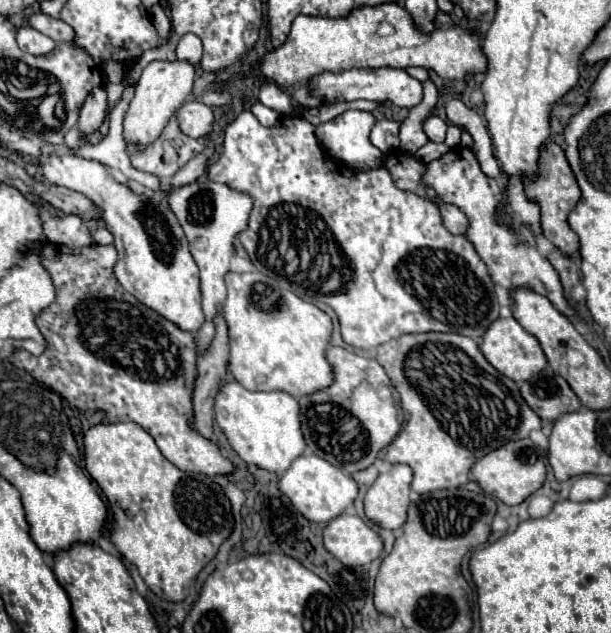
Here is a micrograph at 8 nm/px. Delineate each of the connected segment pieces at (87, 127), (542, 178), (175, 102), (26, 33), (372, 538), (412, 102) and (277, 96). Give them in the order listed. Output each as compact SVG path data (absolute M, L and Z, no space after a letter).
M97 87L89 93L89 97L85 99L85 105L81 109L81 115L79 115L79 131L85 135L85 137L93 137L105 117L105 107L107 107L107 93L103 87Z
M551 141L551 143L545 145L545 149L541 151L541 157L539 157L539 175L533 181L527 181L525 189L527 189L529 199L537 201L539 207L541 207L543 237L549 239L553 245L557 245L567 255L577 251L579 241L577 241L577 235L571 231L571 227L567 223L567 215L575 209L575 205L581 197L581 191L579 191L579 185L575 181L575 175L573 175L571 167L565 159L565 153L557 143Z
M179 59L175 63L153 61L143 69L143 75L135 85L135 95L123 119L123 137L127 145L135 145L137 149L147 149L147 145L151 145L151 141L155 141L155 137L163 133L163 129L167 127L167 121L189 99L193 77L195 77L193 65Z
M25 25L17 31L17 43L23 51L31 53L31 55L37 55L37 57L47 57L51 55L51 49L55 49L55 41L51 41L51 37L35 31L33 27Z
M341 513L323 529L323 545L345 567L367 565L381 555L381 537L357 515Z
M379 67L379 69L349 69L339 73L319 73L309 79L309 95L319 99L323 105L339 103L339 101L355 101L355 99L367 99L367 101L391 101L397 107L415 107L423 99L423 85L421 81L413 79L405 69L393 69L393 67Z
M265 81L261 85L259 91L259 101L275 111L279 111L281 115L291 115L293 113L293 105L289 101L289 95L275 83L275 81Z

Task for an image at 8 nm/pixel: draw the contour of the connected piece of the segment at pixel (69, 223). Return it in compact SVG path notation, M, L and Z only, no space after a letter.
M53 215L43 221L43 235L51 243L69 245L69 247L85 247L93 243L91 233L87 231L85 223L77 215Z

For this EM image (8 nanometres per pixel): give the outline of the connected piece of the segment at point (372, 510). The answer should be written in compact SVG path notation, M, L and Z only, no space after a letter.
M395 463L391 471L381 473L363 499L367 519L383 529L399 529L407 519L411 479L411 467L403 463Z

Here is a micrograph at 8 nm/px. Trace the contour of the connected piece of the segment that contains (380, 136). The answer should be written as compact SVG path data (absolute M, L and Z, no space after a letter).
M393 119L377 121L371 131L371 143L385 155L391 151L397 151L399 149L399 127L401 127L401 121L393 121Z

